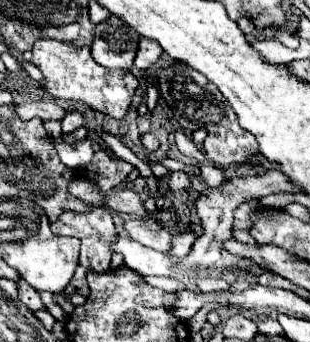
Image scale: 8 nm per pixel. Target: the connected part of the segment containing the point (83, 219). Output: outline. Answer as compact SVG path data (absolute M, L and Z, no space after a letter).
M95 207L91 213L75 213L75 211L65 211L57 217L55 223L51 223L51 229L55 235L71 235L71 237L79 237L81 241L81 255L79 255L79 265L77 271L71 279L71 283L67 285L65 293L81 293L81 295L89 295L89 287L87 287L87 271L95 269L95 271L107 271L109 263L111 263L111 237L115 237L115 227L111 221L111 215L107 209L103 207Z

